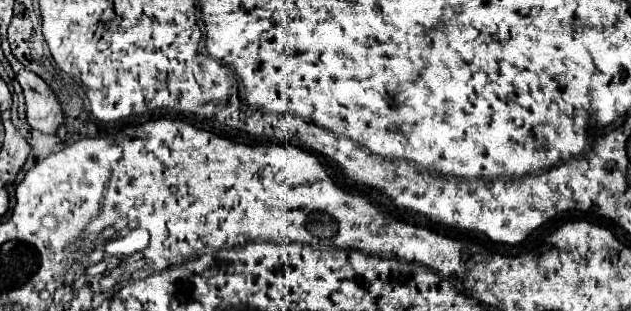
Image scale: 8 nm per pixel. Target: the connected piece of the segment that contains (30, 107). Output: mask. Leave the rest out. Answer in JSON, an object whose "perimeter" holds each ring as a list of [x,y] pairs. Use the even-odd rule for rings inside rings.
{"perimeter":[[[23,89],[27,101],[27,121],[41,133],[55,133],[65,123],[65,113],[51,89]]]}

